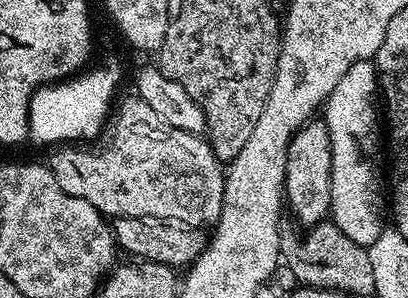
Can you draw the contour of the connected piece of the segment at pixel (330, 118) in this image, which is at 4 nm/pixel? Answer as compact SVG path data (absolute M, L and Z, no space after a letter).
M370 60L348 66L348 74L336 82L336 90L324 105L324 123L332 154L332 198L329 219L352 242L369 246L382 233L382 184L378 181L378 120L380 124L380 81Z

